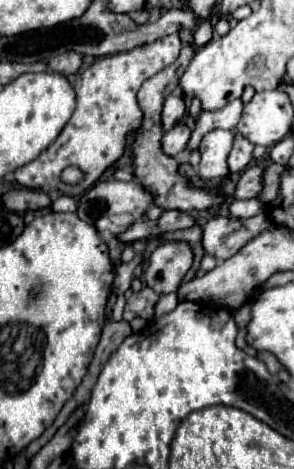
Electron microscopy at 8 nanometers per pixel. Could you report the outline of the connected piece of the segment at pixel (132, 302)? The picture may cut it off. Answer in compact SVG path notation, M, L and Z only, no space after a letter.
M143 288L141 292L135 292L129 300L127 300L127 306L125 306L125 312L123 312L123 320L133 320L135 316L141 316L145 320L151 320L153 314L155 314L155 304L159 300L159 294L155 294L155 290L151 288Z

